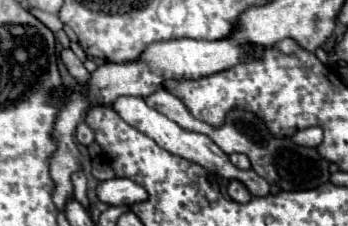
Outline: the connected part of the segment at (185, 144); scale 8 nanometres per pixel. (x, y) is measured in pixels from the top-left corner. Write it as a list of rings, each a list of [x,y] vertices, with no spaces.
[[[122,96],[122,98],[118,98],[118,100],[112,104],[112,108],[120,114],[120,118],[122,118],[126,124],[130,124],[130,126],[134,126],[136,130],[140,130],[142,134],[150,136],[160,148],[168,150],[170,154],[176,154],[176,156],[182,156],[182,158],[186,158],[186,160],[198,162],[198,164],[204,166],[206,170],[210,170],[210,172],[214,172],[214,174],[220,174],[220,176],[224,176],[224,178],[228,178],[228,180],[232,180],[232,178],[240,180],[242,184],[246,184],[246,188],[250,190],[252,196],[266,196],[266,194],[268,194],[268,190],[270,190],[268,182],[266,182],[264,178],[260,178],[254,170],[238,170],[236,166],[232,166],[232,164],[228,162],[228,156],[226,156],[208,136],[180,128],[174,120],[166,118],[164,114],[160,114],[158,110],[154,110],[152,106],[148,106],[142,98]]]

